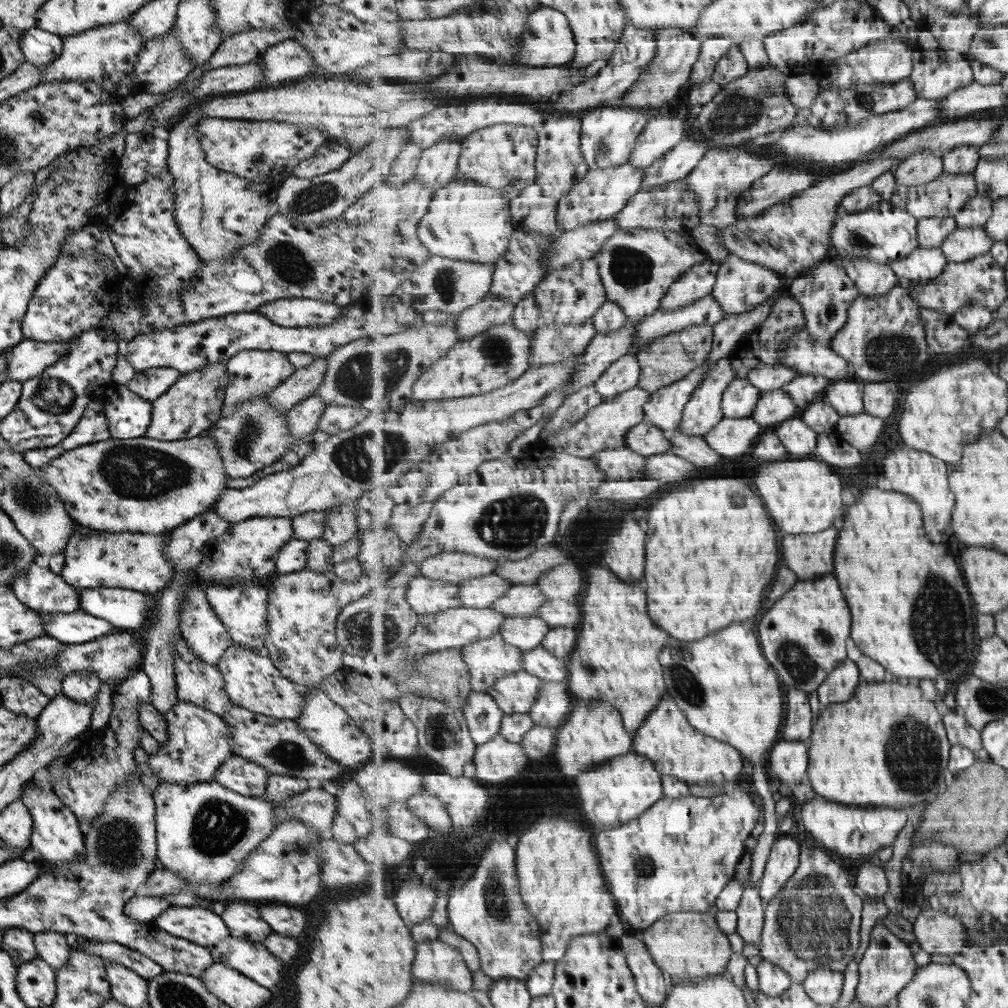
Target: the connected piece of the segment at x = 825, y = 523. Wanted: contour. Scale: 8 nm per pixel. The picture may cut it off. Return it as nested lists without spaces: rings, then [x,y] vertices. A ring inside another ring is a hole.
[[[794,458],[789,461],[764,461],[759,466],[757,488],[769,514],[777,522],[781,532],[789,534],[817,534],[841,524],[846,508],[843,502],[843,482],[833,473],[829,463],[816,458]]]

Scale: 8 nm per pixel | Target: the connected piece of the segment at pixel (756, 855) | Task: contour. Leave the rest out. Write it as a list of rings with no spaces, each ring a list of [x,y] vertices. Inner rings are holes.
[[[741,622],[731,624],[731,628],[725,628],[697,642],[673,638],[669,640],[667,648],[660,652],[660,660],[665,670],[667,694],[676,700],[688,716],[689,722],[707,736],[731,744],[754,764],[757,782],[755,790],[762,799],[763,830],[751,853],[751,877],[748,886],[759,889],[773,845],[778,835],[781,835],[780,818],[774,811],[775,801],[767,782],[763,782],[763,776],[759,776],[765,774],[761,770],[761,764],[766,761],[765,752],[770,753],[773,746],[782,739],[781,726],[786,715],[786,700],[781,680],[775,668],[763,656],[761,642],[751,630],[745,630]]]

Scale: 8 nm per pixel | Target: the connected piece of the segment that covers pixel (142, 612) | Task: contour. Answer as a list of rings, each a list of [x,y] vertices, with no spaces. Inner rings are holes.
[[[78,589],[79,607],[83,613],[103,619],[112,626],[137,629],[147,623],[156,595],[129,589]]]

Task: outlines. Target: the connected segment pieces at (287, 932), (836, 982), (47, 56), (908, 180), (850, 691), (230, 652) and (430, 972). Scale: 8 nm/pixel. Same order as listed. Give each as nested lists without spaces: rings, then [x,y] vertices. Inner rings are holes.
[[[257,903],[258,913],[273,933],[287,938],[301,936],[305,932],[305,918],[301,912],[291,910],[287,906],[262,905]]]
[[[835,970],[812,971],[802,985],[817,1004],[833,1006],[843,994],[843,972]]]
[[[33,27],[20,38],[20,51],[25,62],[31,65],[47,65],[62,51],[62,37]]]
[[[924,151],[915,153],[902,162],[895,171],[898,185],[924,185],[943,175],[944,158],[940,153]]]
[[[845,659],[818,688],[819,702],[821,706],[827,706],[831,703],[844,703],[851,700],[860,684],[861,676],[857,663]]]
[[[232,643],[214,665],[223,676],[222,691],[231,704],[255,714],[277,719],[294,719],[301,712],[305,689],[293,685],[293,682],[281,676],[264,653],[245,650]]]
[[[441,938],[416,943],[417,960],[413,962],[413,974],[424,983],[445,985],[470,992],[473,986],[472,970],[461,951]]]

